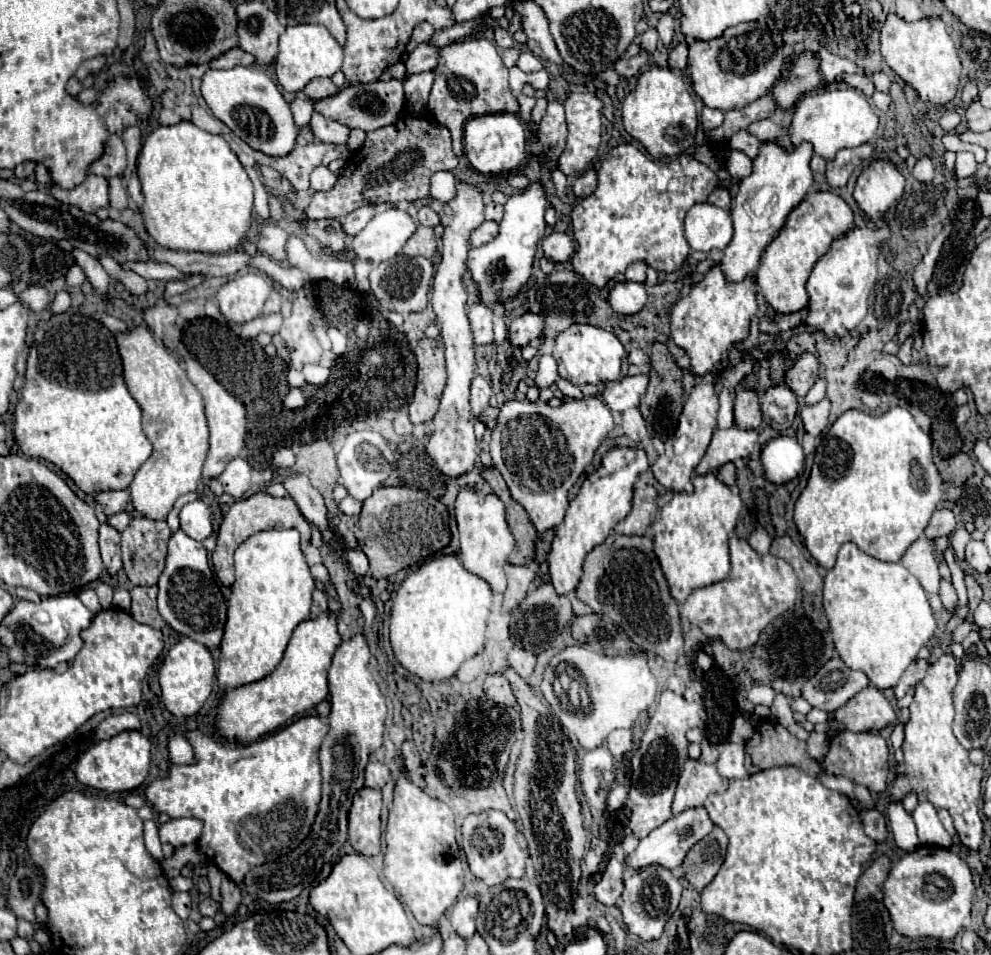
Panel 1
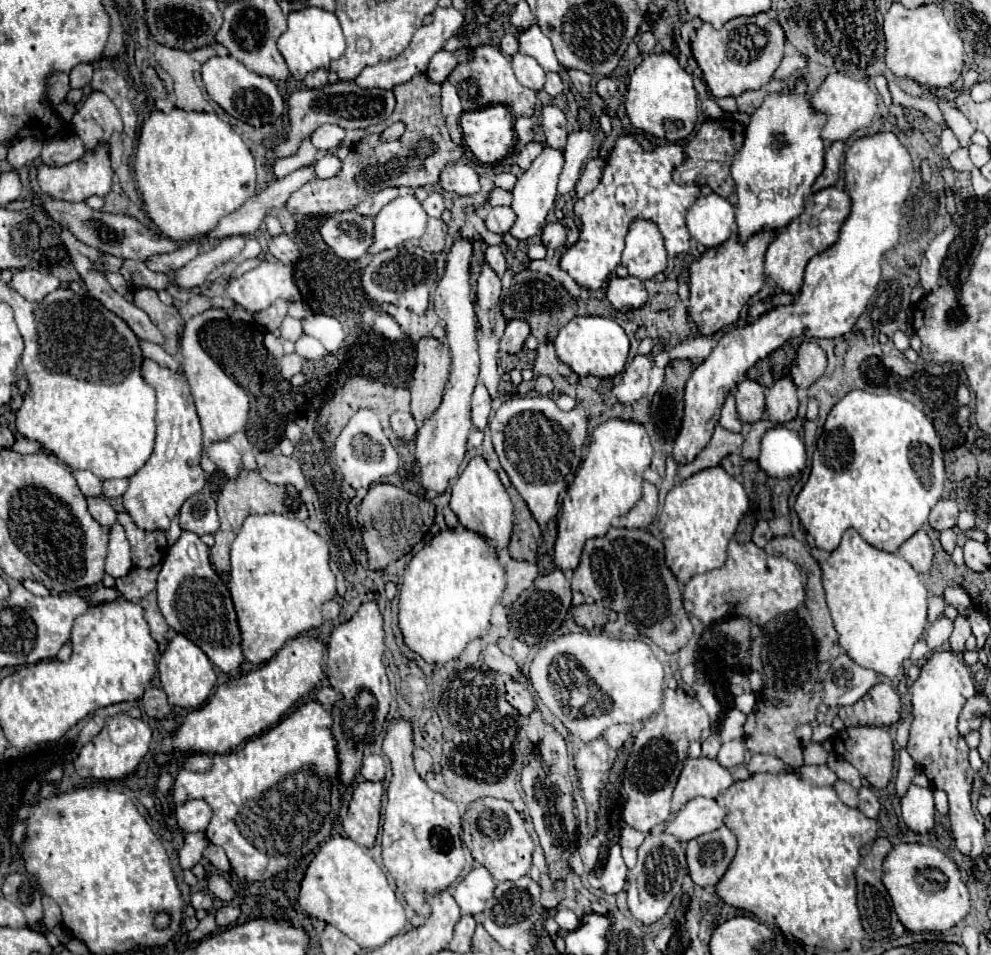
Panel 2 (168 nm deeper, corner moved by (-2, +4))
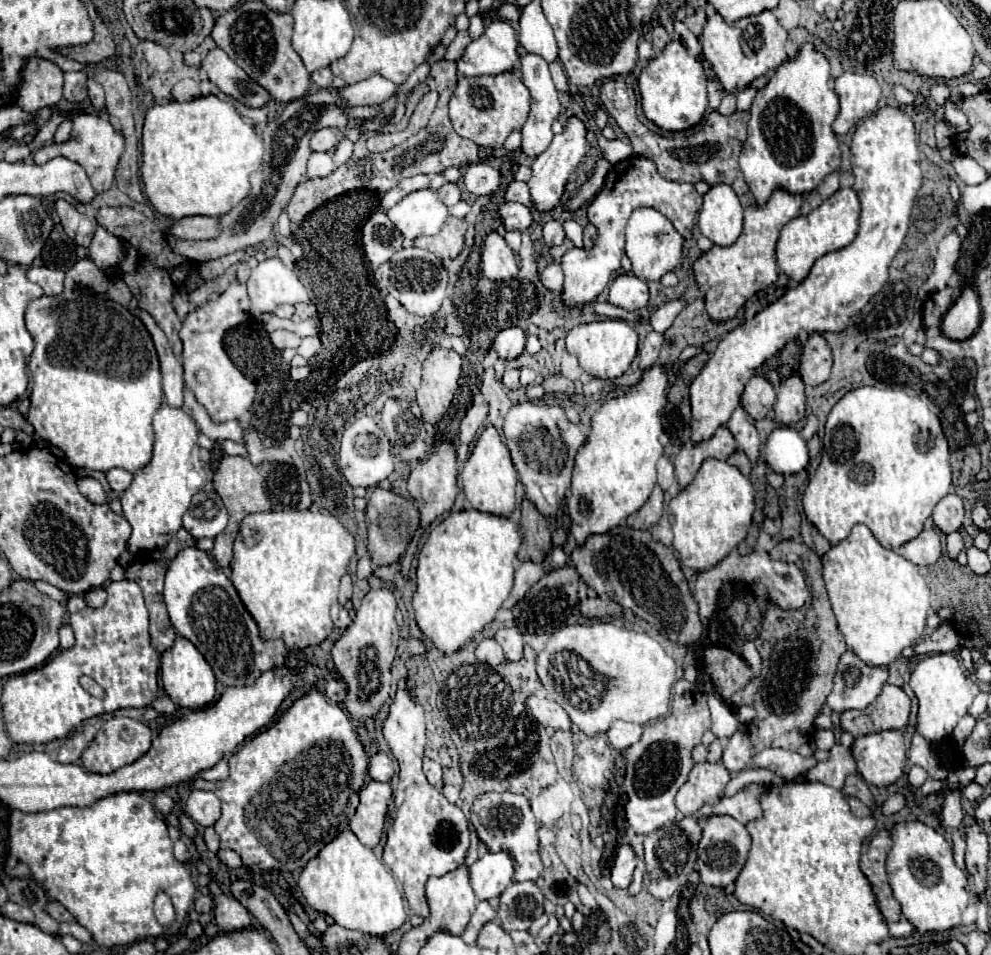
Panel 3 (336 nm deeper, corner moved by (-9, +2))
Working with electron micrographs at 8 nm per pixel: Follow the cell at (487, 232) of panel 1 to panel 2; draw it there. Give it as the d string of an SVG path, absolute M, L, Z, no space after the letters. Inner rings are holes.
M496 206L490 210L490 214L486 218L486 228L496 234L506 234L514 226L514 222L516 222L516 214L512 208Z

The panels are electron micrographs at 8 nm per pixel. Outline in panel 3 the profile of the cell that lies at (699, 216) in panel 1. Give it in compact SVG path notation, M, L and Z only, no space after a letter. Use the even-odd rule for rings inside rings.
M727 184L711 186L703 196L697 226L717 246L731 246L743 228L743 206Z

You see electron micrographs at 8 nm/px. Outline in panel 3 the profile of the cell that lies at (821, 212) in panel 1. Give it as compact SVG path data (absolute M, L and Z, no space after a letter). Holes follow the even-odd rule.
M841 188L831 198L827 198L819 208L811 210L807 216L791 220L779 236L777 242L777 266L797 284L803 282L817 258L823 254L845 248L853 242L859 226L859 198L853 188Z

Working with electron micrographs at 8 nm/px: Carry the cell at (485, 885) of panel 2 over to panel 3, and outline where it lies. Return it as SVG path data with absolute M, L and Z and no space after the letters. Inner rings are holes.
M487 852L471 868L471 888L475 898L493 900L503 894L503 890L513 882L513 864L507 852Z

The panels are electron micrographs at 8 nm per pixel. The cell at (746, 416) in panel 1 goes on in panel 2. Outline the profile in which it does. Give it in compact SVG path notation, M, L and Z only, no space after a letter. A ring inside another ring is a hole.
M754 380L740 382L736 390L736 406L742 422L758 422L764 414L764 386Z

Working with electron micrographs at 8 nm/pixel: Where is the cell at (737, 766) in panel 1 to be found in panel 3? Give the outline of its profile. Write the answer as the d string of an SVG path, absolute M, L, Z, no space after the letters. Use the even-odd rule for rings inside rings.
M737 730L727 742L721 762L729 772L741 772L747 768L751 758L753 758L753 748L749 742L749 734L747 730Z

